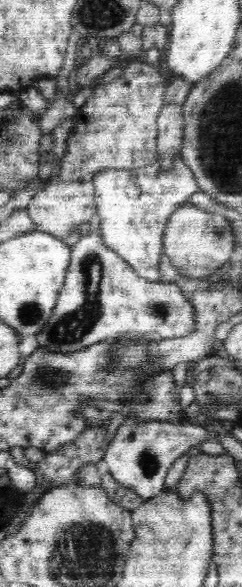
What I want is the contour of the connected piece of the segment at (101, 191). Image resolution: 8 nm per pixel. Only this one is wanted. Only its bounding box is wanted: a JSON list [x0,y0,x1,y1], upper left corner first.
[93,154,199,281]

